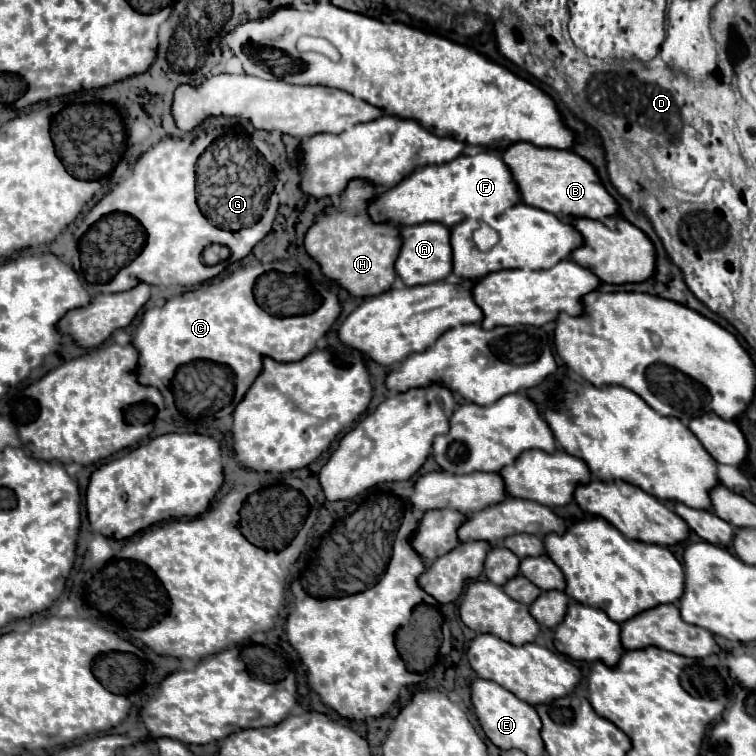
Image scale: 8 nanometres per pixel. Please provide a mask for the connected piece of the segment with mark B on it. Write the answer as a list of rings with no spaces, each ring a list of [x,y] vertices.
[[[512,143],[504,151],[504,161],[510,167],[518,187],[522,201],[526,205],[538,207],[552,215],[562,215],[568,219],[606,219],[618,215],[620,207],[614,197],[602,185],[596,169],[576,155],[574,151],[556,151],[556,149],[542,149],[530,143]]]

